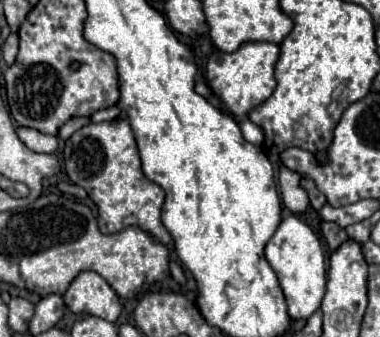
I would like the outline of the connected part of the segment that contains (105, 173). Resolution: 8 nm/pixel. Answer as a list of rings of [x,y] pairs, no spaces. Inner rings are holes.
[[[115,119],[81,127],[65,143],[63,155],[69,179],[75,185],[81,185],[97,205],[99,231],[109,235],[115,231],[123,231],[125,227],[137,225],[139,229],[147,231],[155,241],[163,245],[171,243],[171,235],[161,223],[161,207],[165,201],[165,193],[159,185],[145,179],[129,121]]]

